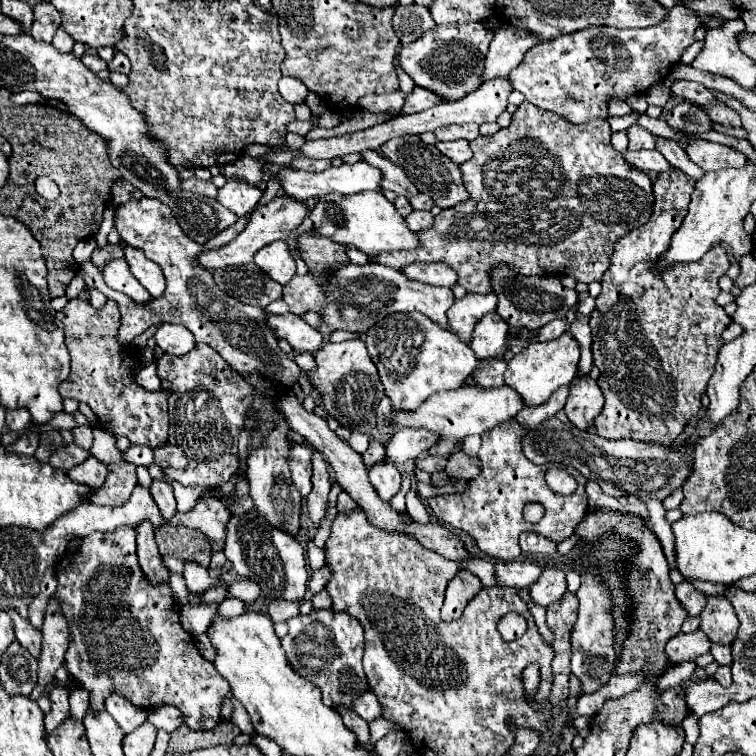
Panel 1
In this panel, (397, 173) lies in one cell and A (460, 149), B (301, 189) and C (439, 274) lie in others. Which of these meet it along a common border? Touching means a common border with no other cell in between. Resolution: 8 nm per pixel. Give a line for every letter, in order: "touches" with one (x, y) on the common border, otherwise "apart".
A: apart
B: touches (375, 167)
C: apart

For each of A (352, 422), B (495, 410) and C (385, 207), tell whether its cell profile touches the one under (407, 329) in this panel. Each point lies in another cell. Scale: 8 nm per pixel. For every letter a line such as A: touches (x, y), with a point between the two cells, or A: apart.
A: touches (374, 365)
B: touches (427, 398)
C: apart

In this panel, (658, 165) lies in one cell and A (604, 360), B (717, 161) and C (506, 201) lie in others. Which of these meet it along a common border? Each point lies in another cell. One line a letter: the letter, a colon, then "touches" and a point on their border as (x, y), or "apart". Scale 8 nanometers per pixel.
A: touches (667, 171)
B: apart
C: touches (633, 165)

